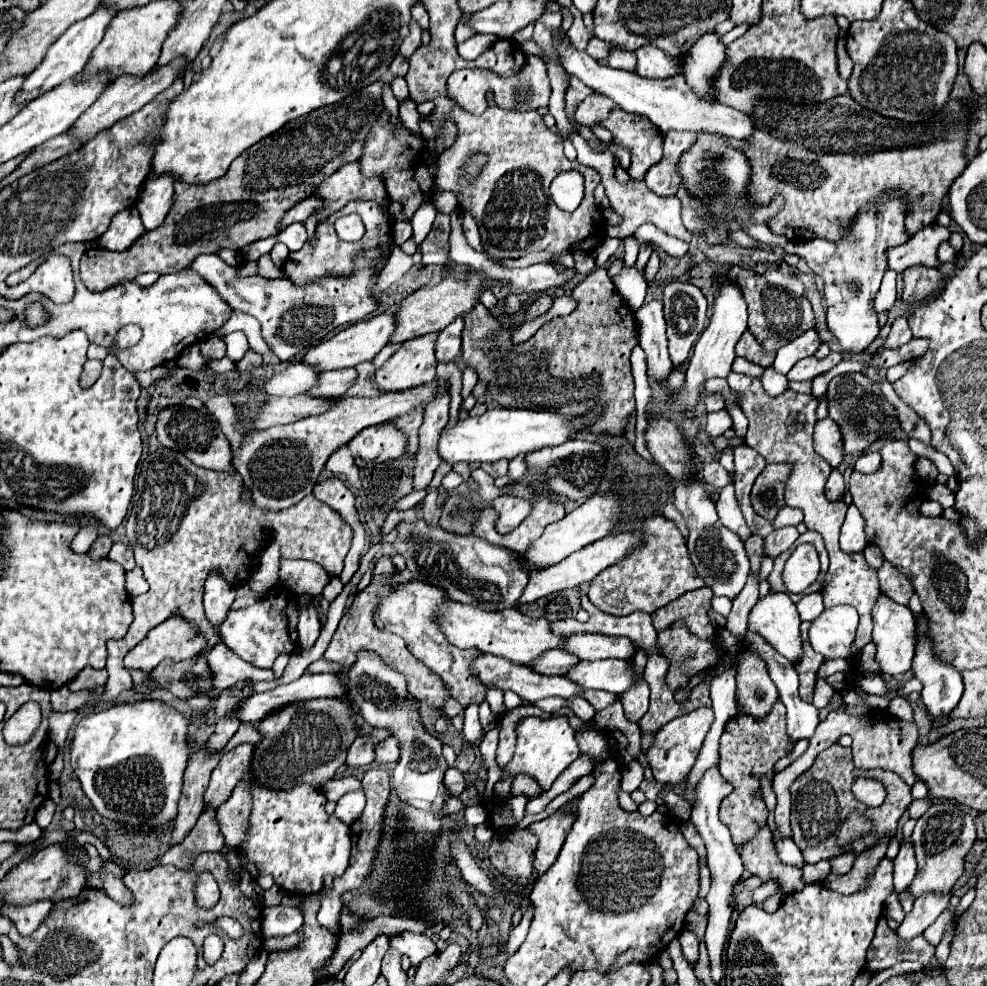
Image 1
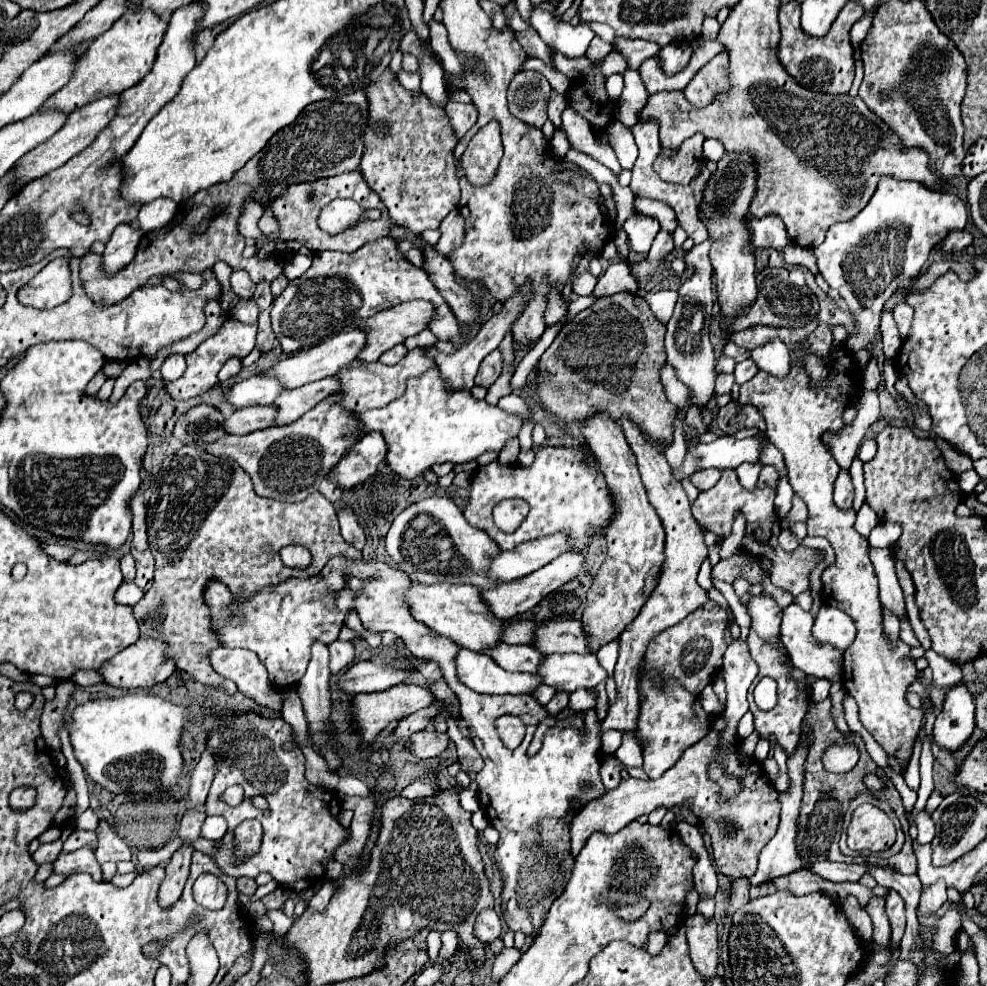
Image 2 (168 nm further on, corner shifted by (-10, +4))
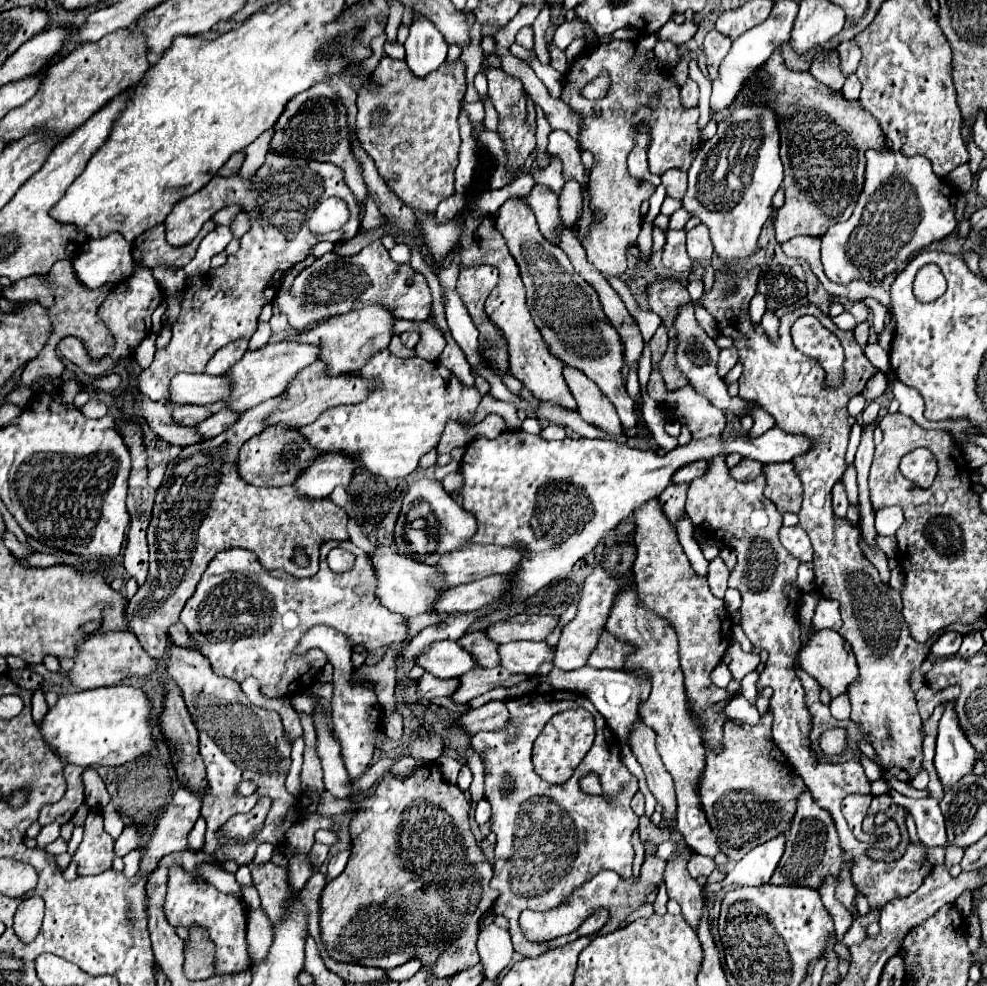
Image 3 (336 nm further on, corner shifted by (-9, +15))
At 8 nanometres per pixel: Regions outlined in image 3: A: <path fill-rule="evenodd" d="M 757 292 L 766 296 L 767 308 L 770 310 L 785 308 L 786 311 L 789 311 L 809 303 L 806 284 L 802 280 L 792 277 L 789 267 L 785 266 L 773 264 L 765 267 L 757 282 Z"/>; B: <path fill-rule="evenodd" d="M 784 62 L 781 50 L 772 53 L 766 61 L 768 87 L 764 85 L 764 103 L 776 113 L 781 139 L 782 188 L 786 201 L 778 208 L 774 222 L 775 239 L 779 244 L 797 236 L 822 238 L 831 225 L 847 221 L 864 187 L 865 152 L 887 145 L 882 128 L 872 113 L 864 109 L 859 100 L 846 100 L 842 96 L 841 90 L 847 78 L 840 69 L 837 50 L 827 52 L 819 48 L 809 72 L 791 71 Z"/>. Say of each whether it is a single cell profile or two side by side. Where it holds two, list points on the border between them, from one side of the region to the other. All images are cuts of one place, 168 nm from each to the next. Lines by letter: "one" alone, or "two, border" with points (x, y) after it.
A: one
B: two, border (808, 72), (823, 84), (840, 92)

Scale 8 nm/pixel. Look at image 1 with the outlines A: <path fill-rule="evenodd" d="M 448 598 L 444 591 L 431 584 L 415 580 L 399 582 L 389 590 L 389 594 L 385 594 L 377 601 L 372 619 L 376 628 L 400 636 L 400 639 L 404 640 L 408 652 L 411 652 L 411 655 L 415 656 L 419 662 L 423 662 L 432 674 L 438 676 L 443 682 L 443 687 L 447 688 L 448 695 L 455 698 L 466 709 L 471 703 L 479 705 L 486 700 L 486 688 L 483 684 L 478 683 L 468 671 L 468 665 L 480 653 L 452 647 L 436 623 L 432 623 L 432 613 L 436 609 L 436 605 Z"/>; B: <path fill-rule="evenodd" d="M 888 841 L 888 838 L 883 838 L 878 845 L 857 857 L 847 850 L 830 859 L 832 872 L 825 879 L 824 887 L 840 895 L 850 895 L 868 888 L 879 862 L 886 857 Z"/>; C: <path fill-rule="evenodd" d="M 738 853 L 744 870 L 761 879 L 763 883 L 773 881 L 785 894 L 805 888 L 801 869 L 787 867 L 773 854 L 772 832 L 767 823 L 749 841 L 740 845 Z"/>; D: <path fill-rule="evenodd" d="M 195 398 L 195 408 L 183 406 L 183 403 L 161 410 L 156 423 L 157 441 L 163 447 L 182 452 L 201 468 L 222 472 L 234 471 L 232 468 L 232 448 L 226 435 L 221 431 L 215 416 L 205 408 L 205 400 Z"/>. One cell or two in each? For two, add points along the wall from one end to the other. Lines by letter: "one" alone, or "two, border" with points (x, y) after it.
A: one
B: two, border (856, 857), (851, 869), (846, 873), (838, 874), (832, 872)
C: one
D: one

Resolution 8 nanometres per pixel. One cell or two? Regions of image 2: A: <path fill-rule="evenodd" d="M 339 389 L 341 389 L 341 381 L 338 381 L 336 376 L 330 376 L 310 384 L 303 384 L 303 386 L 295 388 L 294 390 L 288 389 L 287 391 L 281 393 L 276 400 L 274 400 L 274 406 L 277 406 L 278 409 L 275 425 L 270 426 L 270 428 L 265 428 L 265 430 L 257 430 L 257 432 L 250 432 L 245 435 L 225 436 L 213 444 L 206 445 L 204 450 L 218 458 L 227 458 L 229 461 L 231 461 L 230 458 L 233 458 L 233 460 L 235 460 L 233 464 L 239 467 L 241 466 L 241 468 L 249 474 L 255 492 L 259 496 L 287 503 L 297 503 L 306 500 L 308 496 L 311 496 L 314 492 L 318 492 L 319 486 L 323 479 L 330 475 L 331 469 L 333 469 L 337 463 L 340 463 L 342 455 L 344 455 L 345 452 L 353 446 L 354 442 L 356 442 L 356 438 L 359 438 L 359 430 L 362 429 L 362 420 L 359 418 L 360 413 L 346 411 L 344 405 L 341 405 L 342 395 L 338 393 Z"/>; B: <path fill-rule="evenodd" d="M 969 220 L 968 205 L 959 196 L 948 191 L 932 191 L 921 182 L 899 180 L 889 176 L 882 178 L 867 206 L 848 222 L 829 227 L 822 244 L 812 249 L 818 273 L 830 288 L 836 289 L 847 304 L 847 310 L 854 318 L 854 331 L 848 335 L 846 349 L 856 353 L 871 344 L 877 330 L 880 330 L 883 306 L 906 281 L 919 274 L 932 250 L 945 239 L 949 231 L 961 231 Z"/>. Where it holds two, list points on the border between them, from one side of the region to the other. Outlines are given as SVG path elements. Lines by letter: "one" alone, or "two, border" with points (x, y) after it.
A: two, border (337, 393), (331, 393), (293, 421), (275, 425)
B: one

